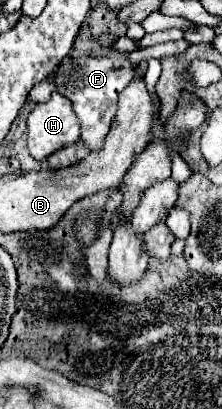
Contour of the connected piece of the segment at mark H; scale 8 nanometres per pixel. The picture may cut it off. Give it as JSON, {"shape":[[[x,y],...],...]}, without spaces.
{"shape":[[[53,92],[51,98],[43,104],[37,104],[27,118],[27,146],[29,146],[31,156],[35,160],[45,160],[47,156],[61,150],[63,146],[77,142],[79,140],[79,128],[81,128],[79,118],[75,118],[75,114],[73,114],[71,100],[59,92]]]}

